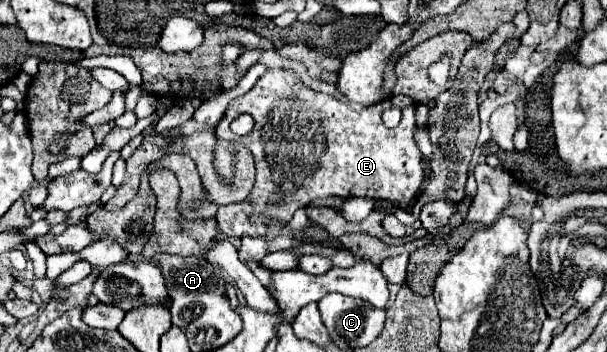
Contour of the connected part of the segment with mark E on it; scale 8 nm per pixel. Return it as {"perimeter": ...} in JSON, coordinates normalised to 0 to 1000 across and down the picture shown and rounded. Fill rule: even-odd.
{"perimeter":[[[450,196],[440,202],[420,247],[404,264],[400,276],[390,276],[377,293],[377,310],[364,349],[357,355],[357,395],[367,401],[357,412],[357,486],[364,503],[377,509],[381,503],[381,435],[374,423],[377,406],[404,406],[410,429],[417,435],[420,452],[420,531],[410,548],[410,560],[397,577],[377,577],[364,582],[357,599],[357,639],[361,656],[374,673],[404,673],[404,668],[433,668],[437,639],[443,634],[446,616],[456,616],[463,628],[476,628],[483,605],[493,588],[509,582],[519,560],[608,560],[608,565],[641,565],[657,577],[661,588],[671,588],[680,577],[680,565],[694,543],[697,520],[697,469],[694,469],[694,429],[687,423],[684,401],[684,293],[680,281],[667,270],[644,270],[624,293],[614,293],[608,304],[598,304],[595,315],[578,310],[568,287],[552,281],[549,270],[516,259],[506,247],[486,202],[479,196]],[[638,298],[654,298],[664,321],[661,349],[651,366],[638,366],[628,349],[628,310]],[[394,321],[414,321],[420,338],[420,361],[410,384],[397,389],[377,372],[377,349],[394,327]]]}

